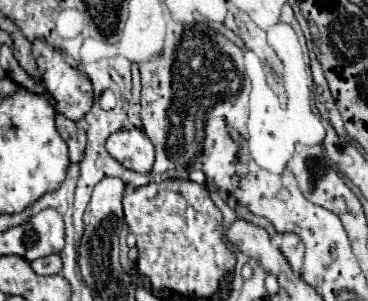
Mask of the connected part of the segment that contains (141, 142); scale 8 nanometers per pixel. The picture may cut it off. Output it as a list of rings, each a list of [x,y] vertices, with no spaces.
[[[139,128],[119,130],[107,138],[107,152],[125,168],[149,174],[155,162],[155,148]]]

